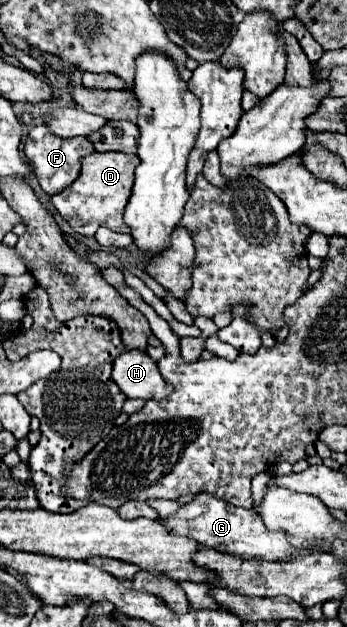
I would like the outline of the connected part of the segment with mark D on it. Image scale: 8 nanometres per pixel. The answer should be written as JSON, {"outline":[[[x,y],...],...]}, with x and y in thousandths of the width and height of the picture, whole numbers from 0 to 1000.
{"outline":[[[268,242],[256,249],[239,249],[239,268],[228,274],[228,284],[199,300],[153,313],[164,338],[205,357],[205,364],[228,376],[274,376],[280,364],[291,360],[308,360],[337,370],[372,370],[372,364],[354,354],[354,335],[378,313],[383,274],[395,262],[395,246]]]}

